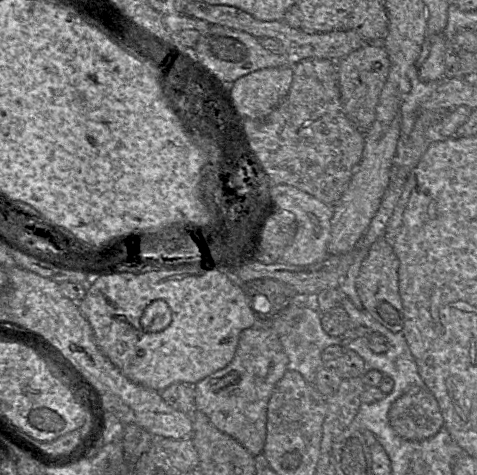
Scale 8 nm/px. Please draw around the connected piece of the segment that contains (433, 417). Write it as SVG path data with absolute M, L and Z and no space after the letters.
M414 386L394 401L388 420L392 429L408 441L430 438L444 425L438 402L427 386Z

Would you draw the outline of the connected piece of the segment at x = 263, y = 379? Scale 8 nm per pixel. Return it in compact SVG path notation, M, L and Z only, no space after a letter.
M257 327L243 330L232 361L194 385L195 409L256 457L263 453L266 442L269 400L287 371L288 357L274 330Z

